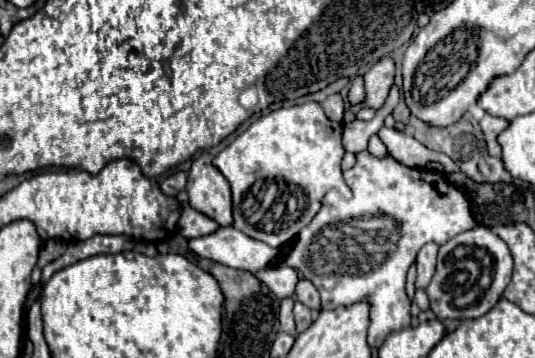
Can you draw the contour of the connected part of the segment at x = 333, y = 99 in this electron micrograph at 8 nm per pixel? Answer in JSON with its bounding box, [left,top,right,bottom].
[323,95,345,123]

